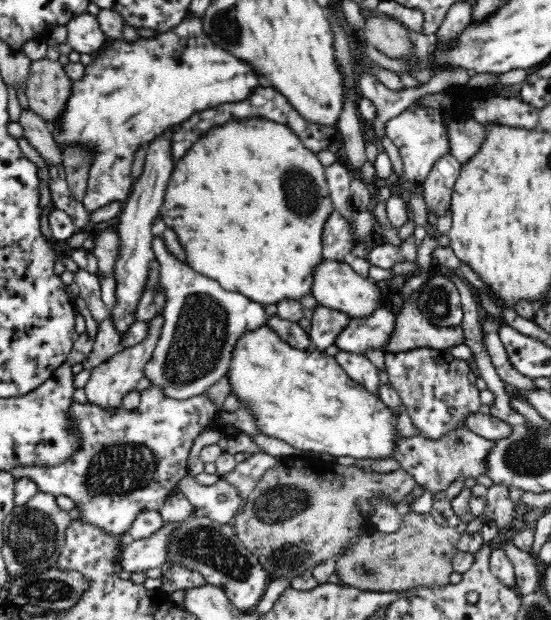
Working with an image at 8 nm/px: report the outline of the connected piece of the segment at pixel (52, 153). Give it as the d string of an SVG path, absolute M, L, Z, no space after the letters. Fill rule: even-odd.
M30 108L22 109L18 123L25 132L25 138L39 152L49 165L62 165L63 151L55 142L54 131L41 116Z

